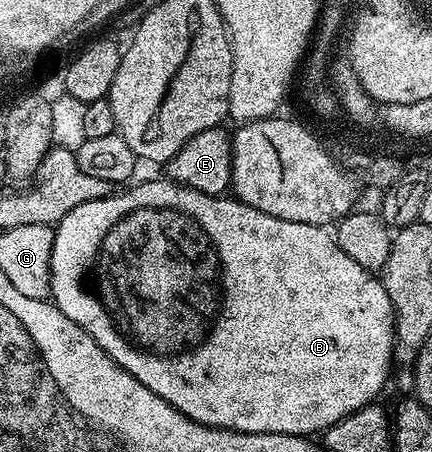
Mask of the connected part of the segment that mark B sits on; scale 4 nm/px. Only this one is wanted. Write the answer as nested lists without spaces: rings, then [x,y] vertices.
[[[164,176],[154,179],[153,182],[144,182],[141,186],[131,186],[124,188],[129,188],[129,190],[124,190],[121,194],[120,191],[114,192],[102,200],[90,200],[90,204],[78,204],[78,208],[74,208],[74,212],[70,212],[62,221],[56,223],[54,227],[56,235],[52,241],[52,259],[50,260],[50,268],[52,269],[52,292],[50,298],[63,314],[70,316],[70,320],[74,320],[74,324],[81,326],[119,366],[126,372],[130,372],[130,376],[134,376],[134,380],[146,384],[146,388],[150,388],[150,392],[154,392],[162,400],[166,400],[166,404],[170,404],[175,410],[182,412],[186,417],[198,424],[213,426],[219,430],[237,430],[243,434],[316,436],[325,430],[329,430],[334,424],[338,424],[338,420],[358,412],[363,406],[373,405],[379,399],[376,397],[379,396],[380,389],[387,382],[390,382],[390,375],[394,370],[392,344],[396,341],[396,313],[392,311],[390,296],[386,292],[383,281],[373,271],[364,270],[362,264],[350,260],[350,256],[346,256],[346,252],[342,252],[342,248],[338,248],[335,237],[325,227],[315,226],[314,224],[298,224],[290,220],[278,220],[274,216],[266,216],[262,212],[250,208],[244,202],[237,201],[234,196],[203,194],[194,188],[173,182]]]

